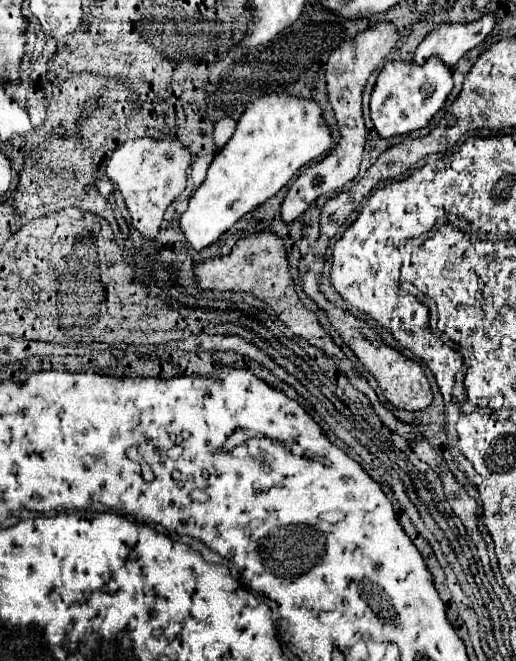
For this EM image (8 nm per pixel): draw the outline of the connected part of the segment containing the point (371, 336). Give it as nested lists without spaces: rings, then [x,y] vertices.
[[[313,269],[309,271],[307,279],[305,279],[305,287],[303,291],[317,303],[317,307],[321,311],[327,313],[329,317],[329,323],[333,325],[333,329],[337,331],[337,335],[343,339],[343,343],[355,353],[355,357],[363,363],[363,367],[375,377],[375,381],[379,383],[379,389],[383,391],[385,399],[397,407],[397,409],[403,409],[403,411],[421,411],[425,409],[433,395],[431,395],[431,389],[429,389],[429,383],[427,383],[427,377],[421,369],[421,365],[417,361],[411,361],[407,357],[403,357],[399,351],[387,347],[381,337],[377,335],[375,329],[371,329],[365,321],[353,317],[351,313],[345,313],[343,309],[337,309],[337,307],[329,307],[327,299],[323,297],[323,293],[319,291],[319,277],[321,277],[321,269]]]

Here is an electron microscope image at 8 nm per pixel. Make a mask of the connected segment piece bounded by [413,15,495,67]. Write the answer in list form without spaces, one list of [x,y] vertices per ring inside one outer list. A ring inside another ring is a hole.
[[[483,15],[473,23],[439,25],[431,31],[415,51],[413,63],[421,65],[429,57],[439,57],[447,67],[453,67],[469,49],[483,43],[495,25],[495,15]]]

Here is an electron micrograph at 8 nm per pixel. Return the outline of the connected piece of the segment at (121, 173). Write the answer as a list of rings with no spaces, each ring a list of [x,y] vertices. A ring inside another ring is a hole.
[[[149,137],[123,143],[107,161],[107,179],[123,195],[133,227],[141,233],[143,241],[157,241],[165,209],[185,189],[189,163],[191,155],[179,141],[155,141]],[[155,193],[163,193],[163,201]]]

